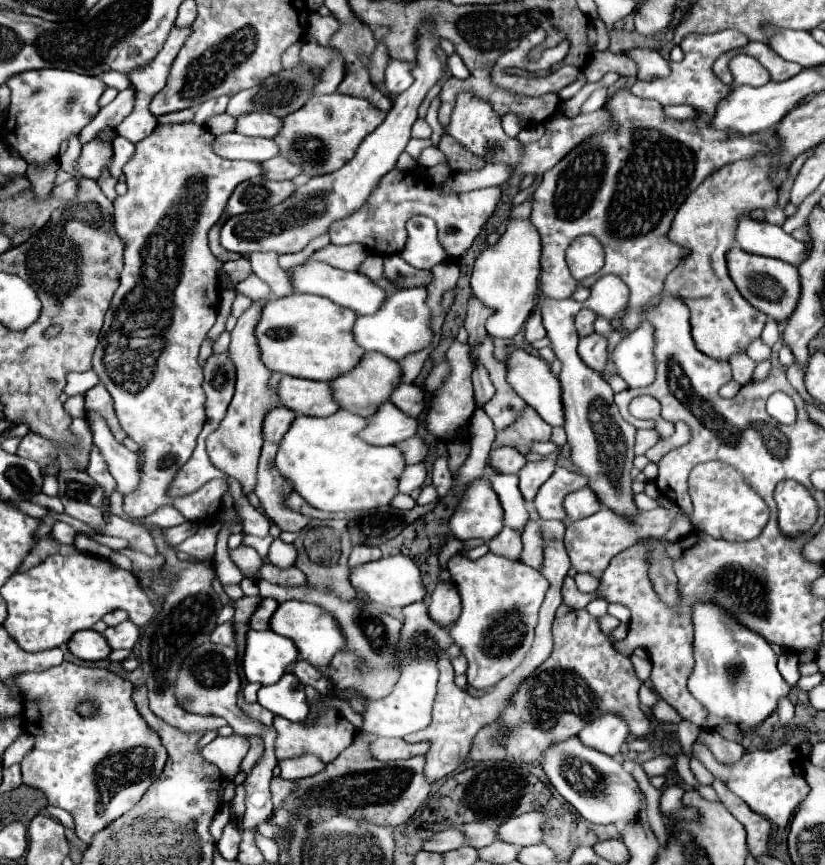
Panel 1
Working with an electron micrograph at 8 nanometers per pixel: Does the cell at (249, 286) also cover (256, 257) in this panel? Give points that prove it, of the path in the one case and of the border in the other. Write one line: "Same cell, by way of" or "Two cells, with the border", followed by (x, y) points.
Two cells, with the border (252, 273), (256, 273), (256, 275), (258, 275), (258, 277), (261, 278), (261, 280), (263, 280), (263, 282), (266, 282), (271, 287), (272, 296)

